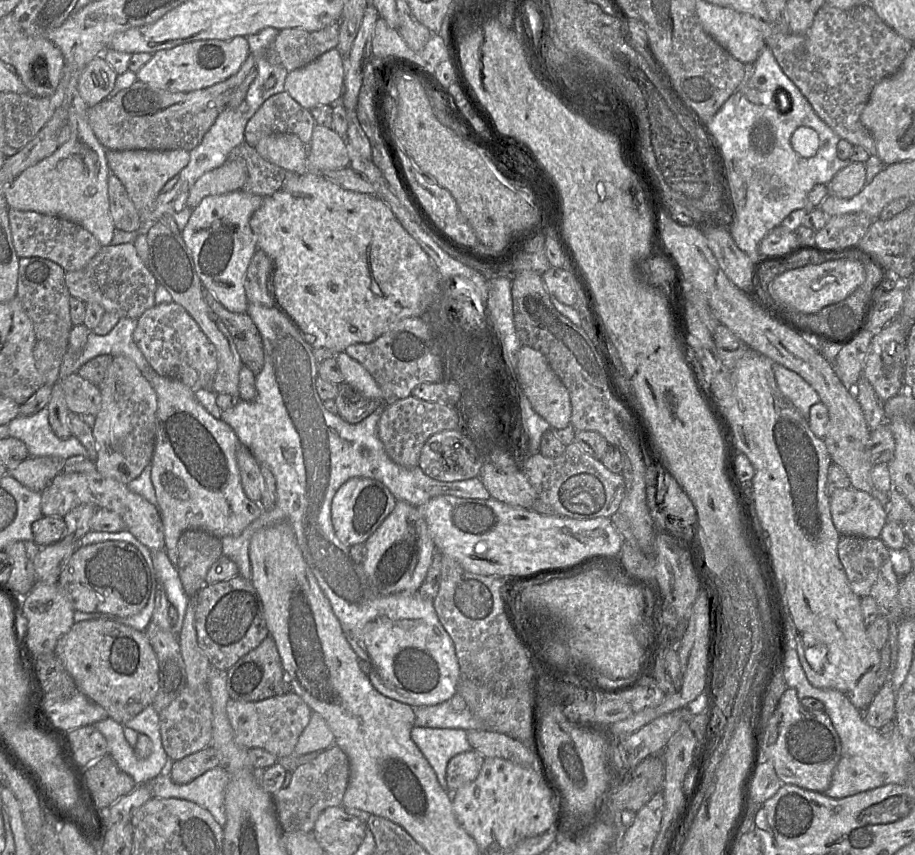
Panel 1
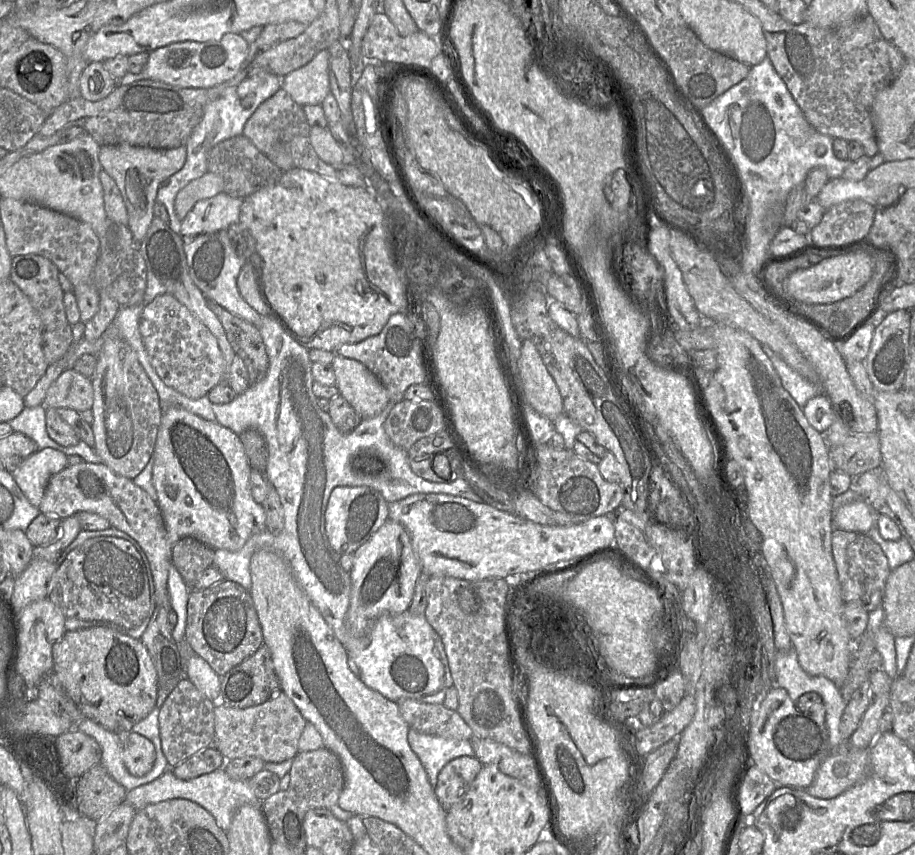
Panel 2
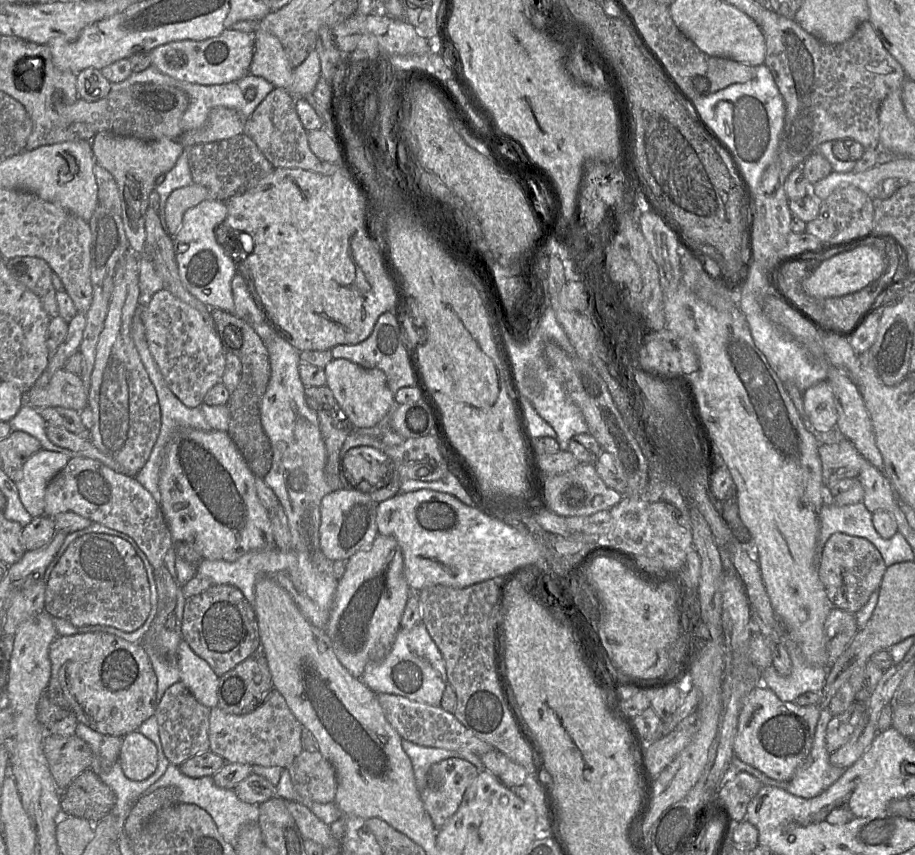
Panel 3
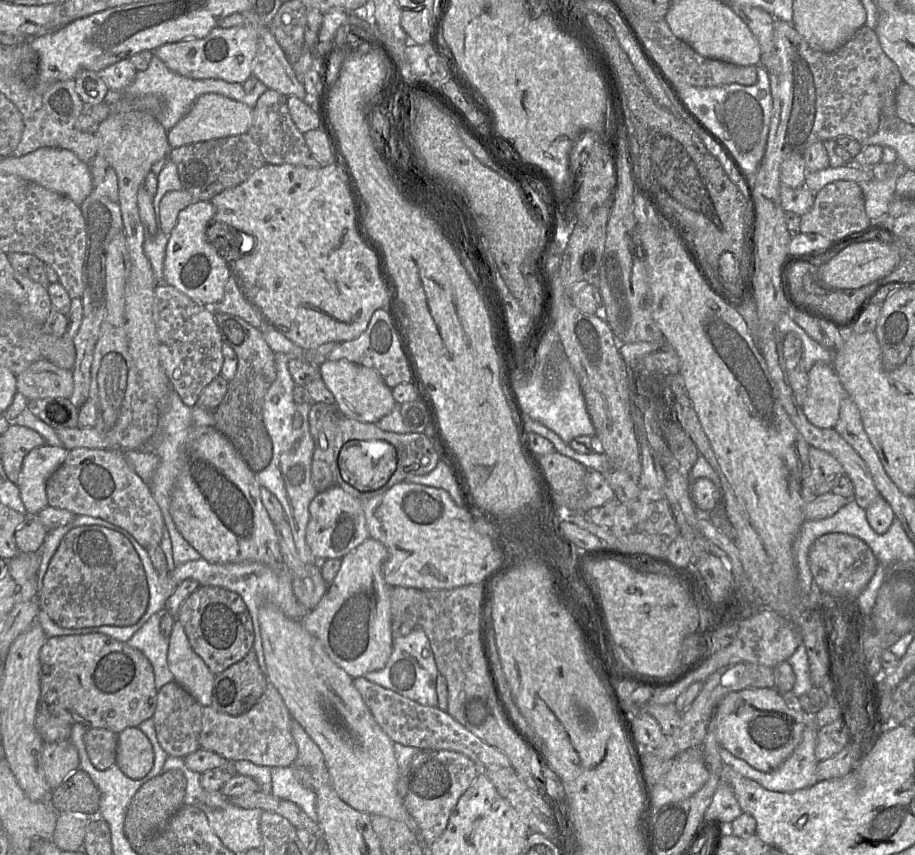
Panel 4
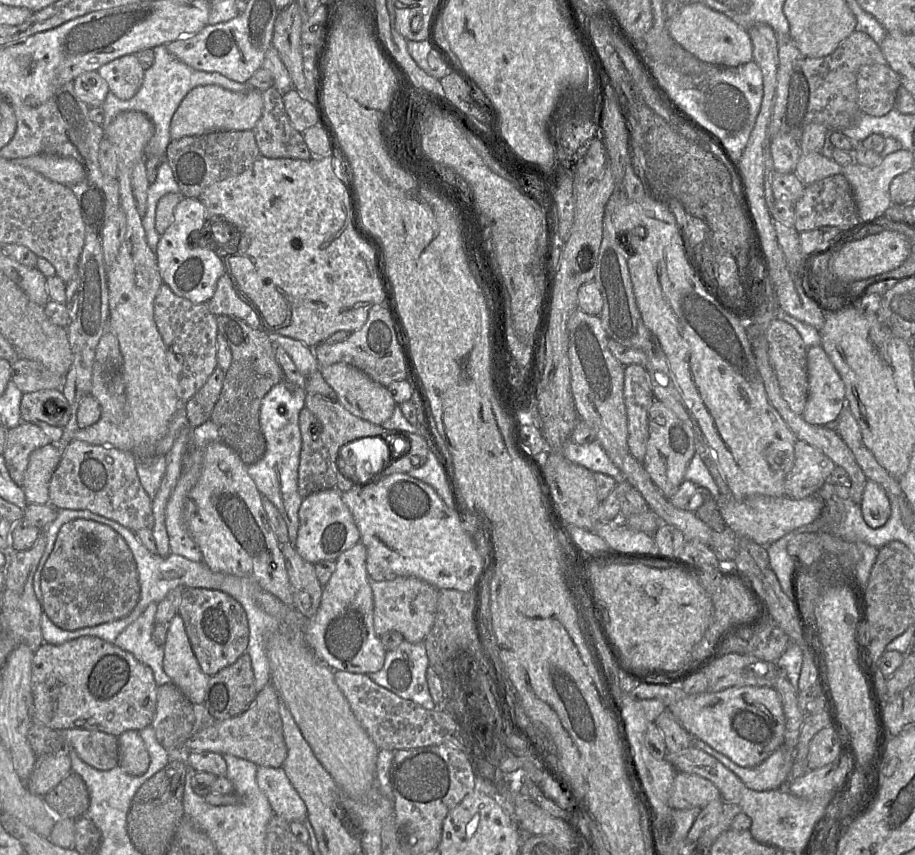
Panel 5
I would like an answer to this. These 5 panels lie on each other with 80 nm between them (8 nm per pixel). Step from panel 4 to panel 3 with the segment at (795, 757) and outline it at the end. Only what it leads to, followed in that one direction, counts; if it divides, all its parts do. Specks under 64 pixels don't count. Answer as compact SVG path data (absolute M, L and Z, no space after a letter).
M828 707L823 708L820 712L820 717L816 725L816 730L814 734L813 745L811 750L804 760L804 762L796 769L794 775L788 781L778 781L772 779L759 771L758 769L744 763L738 759L733 752L731 759L731 769L734 772L746 772L756 777L763 785L769 785L772 787L781 788L795 796L803 798L813 798L821 794L827 788L829 788L833 783L835 783L845 772L846 769L833 766L830 763L829 756L830 754L826 750L825 736L826 729L829 721L832 719L832 714L829 711Z

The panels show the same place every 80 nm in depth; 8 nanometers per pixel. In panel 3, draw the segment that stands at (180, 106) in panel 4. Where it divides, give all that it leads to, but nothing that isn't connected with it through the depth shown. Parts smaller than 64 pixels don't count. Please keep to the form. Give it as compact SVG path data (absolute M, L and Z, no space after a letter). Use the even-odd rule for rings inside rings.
M151 64L144 71L132 72L131 75L124 81L112 84L111 92L123 90L136 83L153 83L170 86L180 89L187 94L189 98L189 105L180 121L180 127L183 132L202 127L206 123L210 111L216 107L227 107L233 109L237 111L242 117L247 119L251 116L256 107L264 100L264 98L275 88L274 85L266 79L251 75L249 73L243 76L237 82L216 85L200 85L175 79L162 73ZM247 89L255 90L255 95L251 100L247 100L245 98L245 91Z

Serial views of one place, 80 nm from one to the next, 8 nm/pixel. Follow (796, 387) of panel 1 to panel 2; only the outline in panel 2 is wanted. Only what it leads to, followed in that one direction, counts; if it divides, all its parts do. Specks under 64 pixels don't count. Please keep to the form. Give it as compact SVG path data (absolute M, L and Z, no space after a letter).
M762 345L762 349L777 372L782 386L791 395L799 407L803 408L808 400L820 393L824 393L822 392L822 387L815 385L802 377L771 348Z

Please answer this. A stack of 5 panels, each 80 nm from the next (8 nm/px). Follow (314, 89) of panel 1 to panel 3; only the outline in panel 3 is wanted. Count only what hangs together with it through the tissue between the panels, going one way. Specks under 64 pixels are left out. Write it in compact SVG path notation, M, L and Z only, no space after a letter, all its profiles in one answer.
M314 50L293 69L293 83L286 89L294 97L310 98L321 77L321 63Z

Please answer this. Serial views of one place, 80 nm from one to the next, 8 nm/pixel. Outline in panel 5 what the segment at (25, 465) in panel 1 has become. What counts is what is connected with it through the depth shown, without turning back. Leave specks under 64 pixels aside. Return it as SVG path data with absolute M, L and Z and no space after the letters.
M56 444L38 448L30 454L22 486L28 504L50 504L49 483L62 454L63 449Z

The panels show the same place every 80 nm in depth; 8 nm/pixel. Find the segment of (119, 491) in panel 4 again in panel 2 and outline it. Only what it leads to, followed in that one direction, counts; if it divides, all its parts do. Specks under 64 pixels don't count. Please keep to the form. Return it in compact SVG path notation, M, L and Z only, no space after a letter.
M81 462L68 465L48 482L39 506L41 513L64 519L79 512L89 512L105 518L110 527L136 540L150 565L156 604L167 604L167 577L171 565L172 545L168 541L165 524L156 501L132 480L120 476L103 463Z

